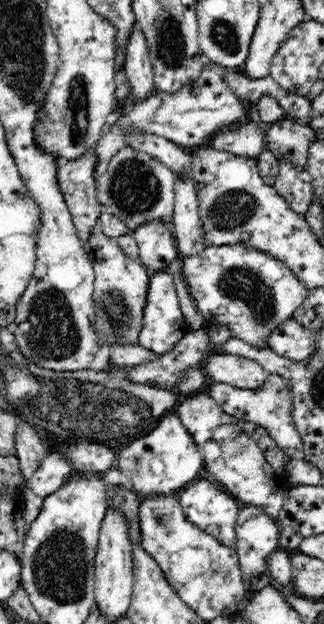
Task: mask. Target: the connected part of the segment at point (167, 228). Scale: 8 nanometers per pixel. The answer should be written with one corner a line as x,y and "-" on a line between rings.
150,220
132,231
139,250
138,259
150,271
166,271
180,256
171,226
162,220

